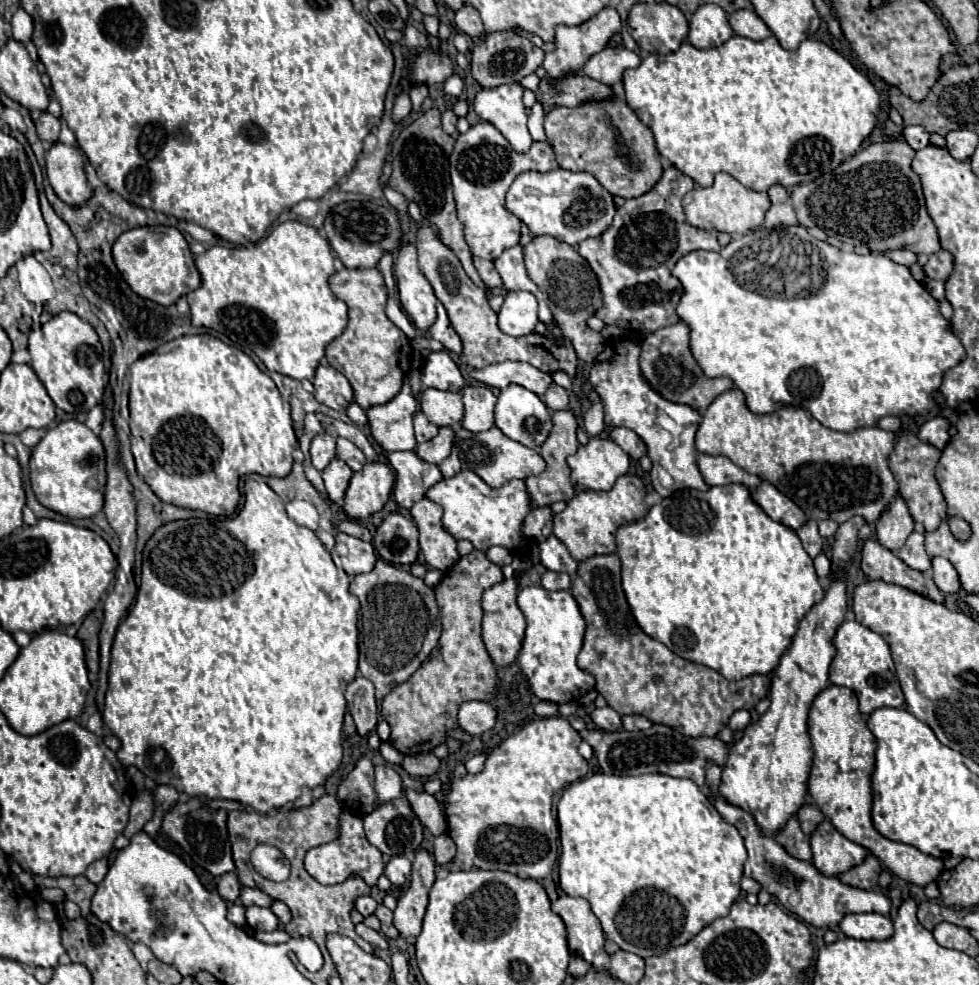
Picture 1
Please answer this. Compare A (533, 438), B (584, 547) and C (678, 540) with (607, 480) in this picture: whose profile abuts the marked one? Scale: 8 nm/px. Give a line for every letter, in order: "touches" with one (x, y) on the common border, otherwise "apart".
A: apart
B: touches (603, 490)
C: apart

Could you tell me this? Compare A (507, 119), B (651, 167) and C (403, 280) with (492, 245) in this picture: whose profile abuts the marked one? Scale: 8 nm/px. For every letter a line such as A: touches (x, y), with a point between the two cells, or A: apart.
A: touches (507, 139)
B: touches (553, 153)
C: apart

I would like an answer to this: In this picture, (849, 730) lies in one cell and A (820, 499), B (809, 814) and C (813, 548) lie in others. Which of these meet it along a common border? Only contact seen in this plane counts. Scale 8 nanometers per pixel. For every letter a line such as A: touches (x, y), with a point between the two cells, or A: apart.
A: apart
B: touches (818, 808)
C: apart

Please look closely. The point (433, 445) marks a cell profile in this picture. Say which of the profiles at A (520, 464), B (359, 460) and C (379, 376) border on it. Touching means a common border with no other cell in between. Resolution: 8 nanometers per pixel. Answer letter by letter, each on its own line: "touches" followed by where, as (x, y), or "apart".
A: touches (450, 449)
B: apart
C: apart

